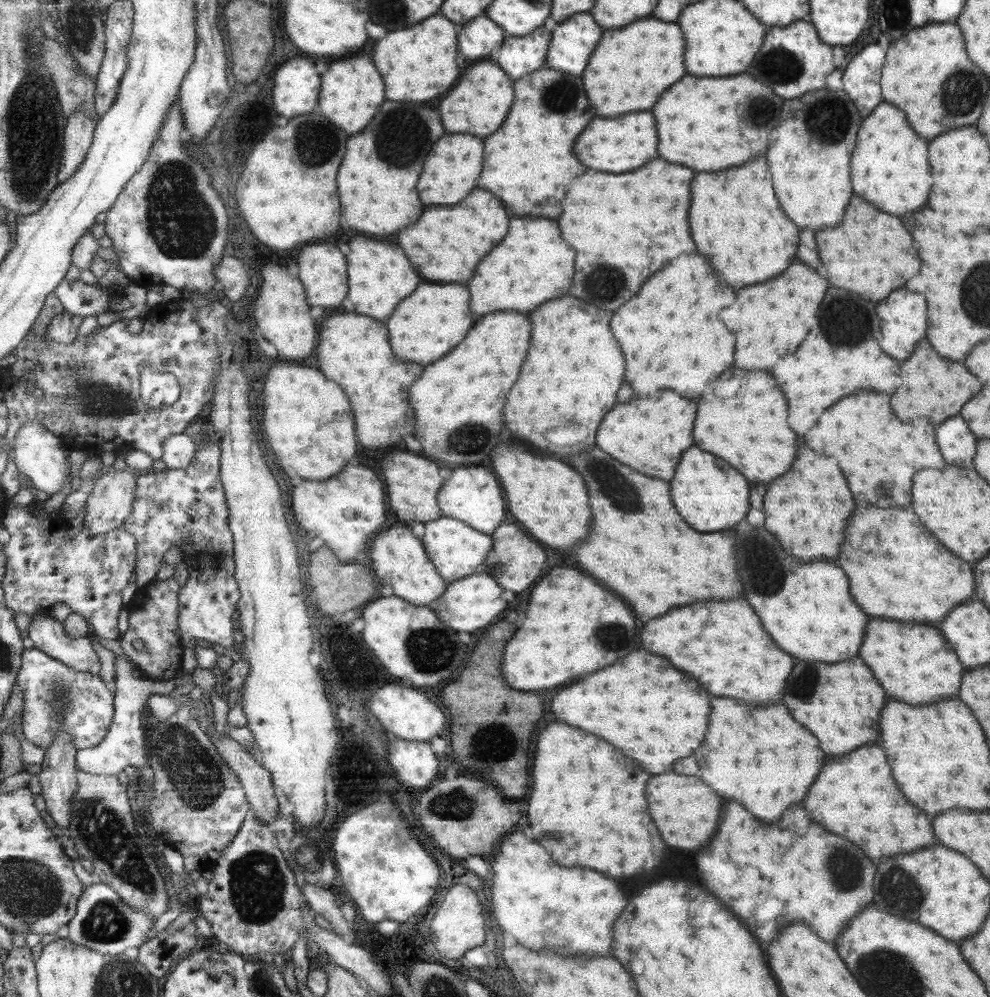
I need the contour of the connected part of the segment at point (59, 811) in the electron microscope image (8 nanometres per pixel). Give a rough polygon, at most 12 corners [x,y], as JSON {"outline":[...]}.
{"outline":[[65,730],[46,752],[40,774],[47,808],[72,827],[80,791],[79,748]]}

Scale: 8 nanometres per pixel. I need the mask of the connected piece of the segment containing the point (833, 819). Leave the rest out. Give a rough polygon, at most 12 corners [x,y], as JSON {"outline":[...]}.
{"outline":[[886,754],[828,758],[804,798],[874,860],[934,844]]}

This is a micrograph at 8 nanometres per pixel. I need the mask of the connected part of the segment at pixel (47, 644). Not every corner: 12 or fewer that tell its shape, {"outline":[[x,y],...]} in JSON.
{"outline":[[46,610],[34,615],[36,647],[80,672],[105,660],[92,636],[72,638]]}

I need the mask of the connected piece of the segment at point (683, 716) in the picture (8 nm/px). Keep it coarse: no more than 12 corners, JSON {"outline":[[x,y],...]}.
{"outline":[[642,650],[558,692],[552,712],[672,770],[712,696]]}

